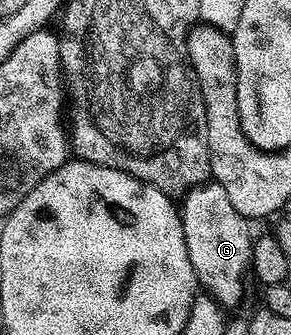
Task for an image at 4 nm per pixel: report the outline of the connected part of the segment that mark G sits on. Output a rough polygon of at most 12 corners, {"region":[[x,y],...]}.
{"region":[[225,187],[181,203],[198,284],[239,305],[253,232]]}

